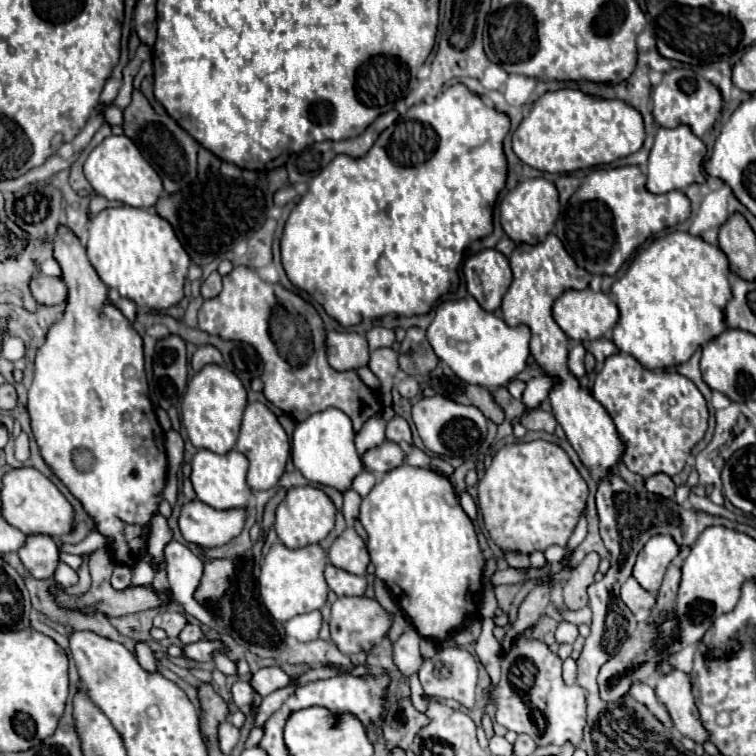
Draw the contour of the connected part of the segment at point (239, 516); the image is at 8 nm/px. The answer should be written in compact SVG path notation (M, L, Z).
M191 501L181 507L179 529L185 541L211 549L233 541L243 531L245 519L245 509L219 511L201 501Z

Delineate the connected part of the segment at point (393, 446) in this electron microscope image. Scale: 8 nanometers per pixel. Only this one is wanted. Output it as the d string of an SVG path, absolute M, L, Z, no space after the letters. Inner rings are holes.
M385 441L381 447L371 449L363 455L363 461L369 471L377 473L389 473L405 463L405 451L397 443Z

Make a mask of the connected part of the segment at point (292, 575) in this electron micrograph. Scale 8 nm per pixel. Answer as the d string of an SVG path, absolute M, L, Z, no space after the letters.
M281 541L271 545L258 577L261 601L277 621L289 621L295 615L321 609L327 601L329 589L325 587L325 551L319 545L301 549L287 549Z

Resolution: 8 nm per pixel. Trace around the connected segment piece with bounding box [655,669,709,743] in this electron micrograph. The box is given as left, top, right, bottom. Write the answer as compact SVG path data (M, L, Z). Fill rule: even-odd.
M673 669L671 673L661 675L655 685L655 695L659 703L669 711L673 727L681 735L691 737L695 743L703 743L705 739L709 739L709 733L699 721L699 711L691 695L691 683L687 673Z

